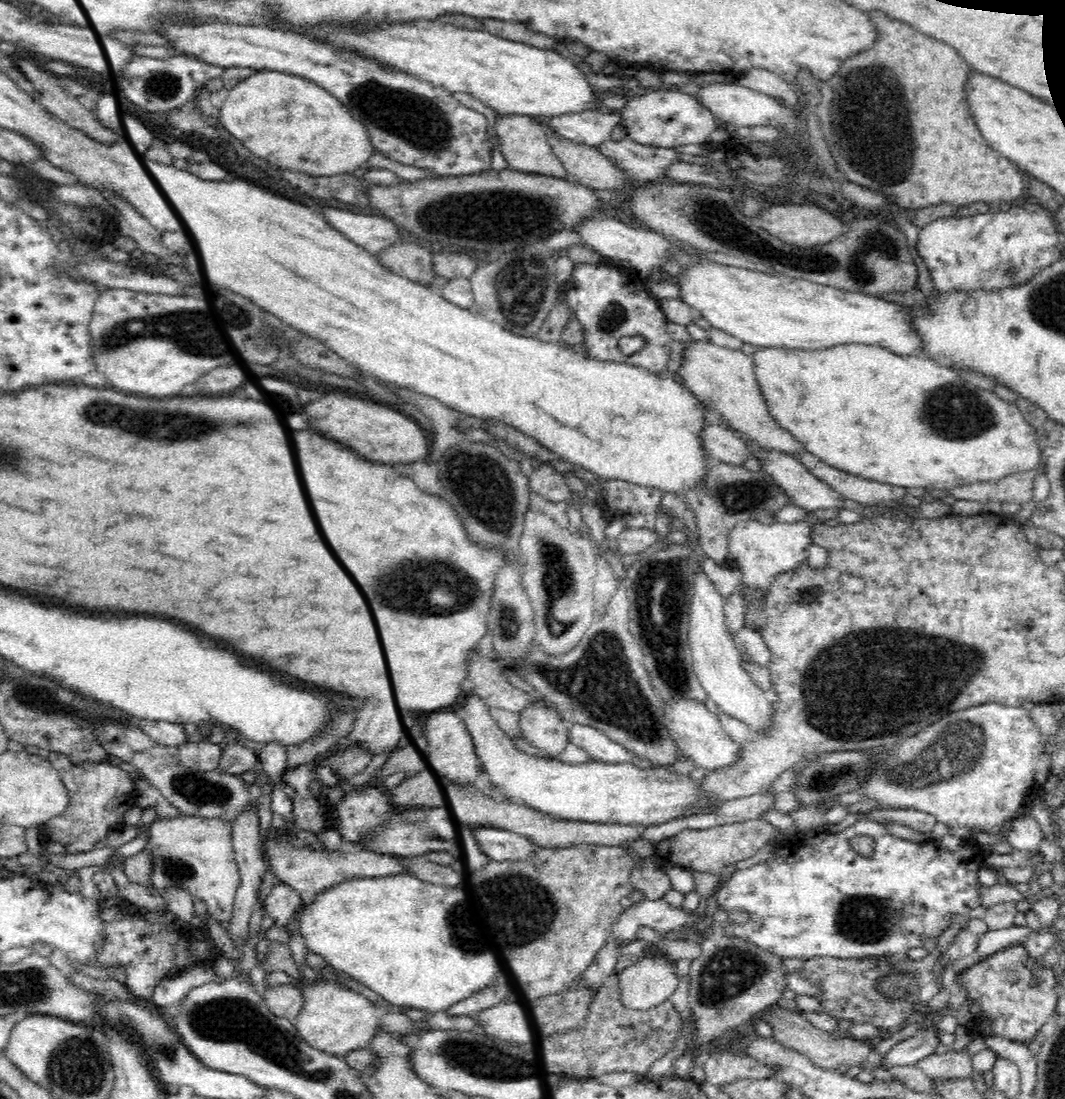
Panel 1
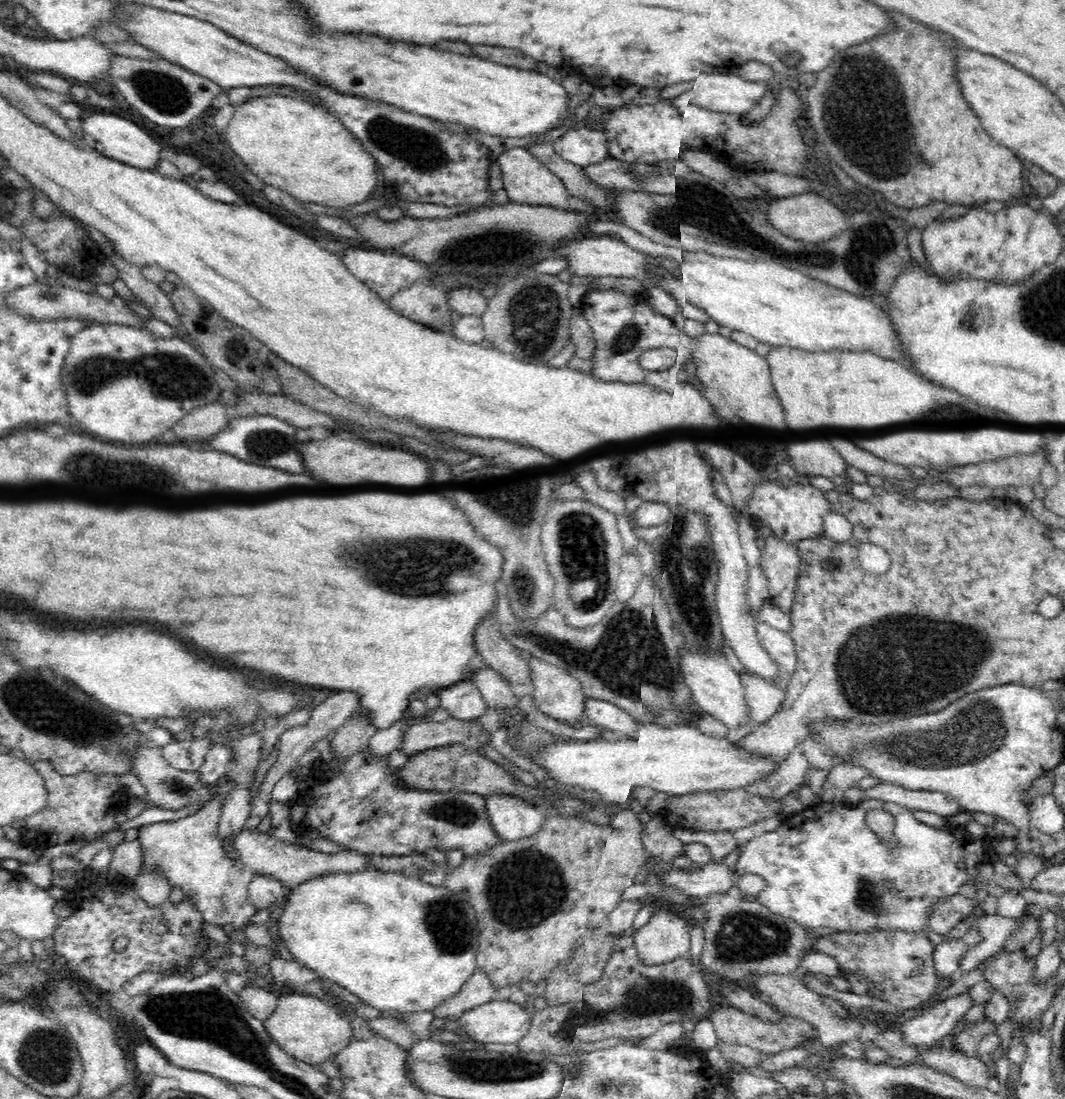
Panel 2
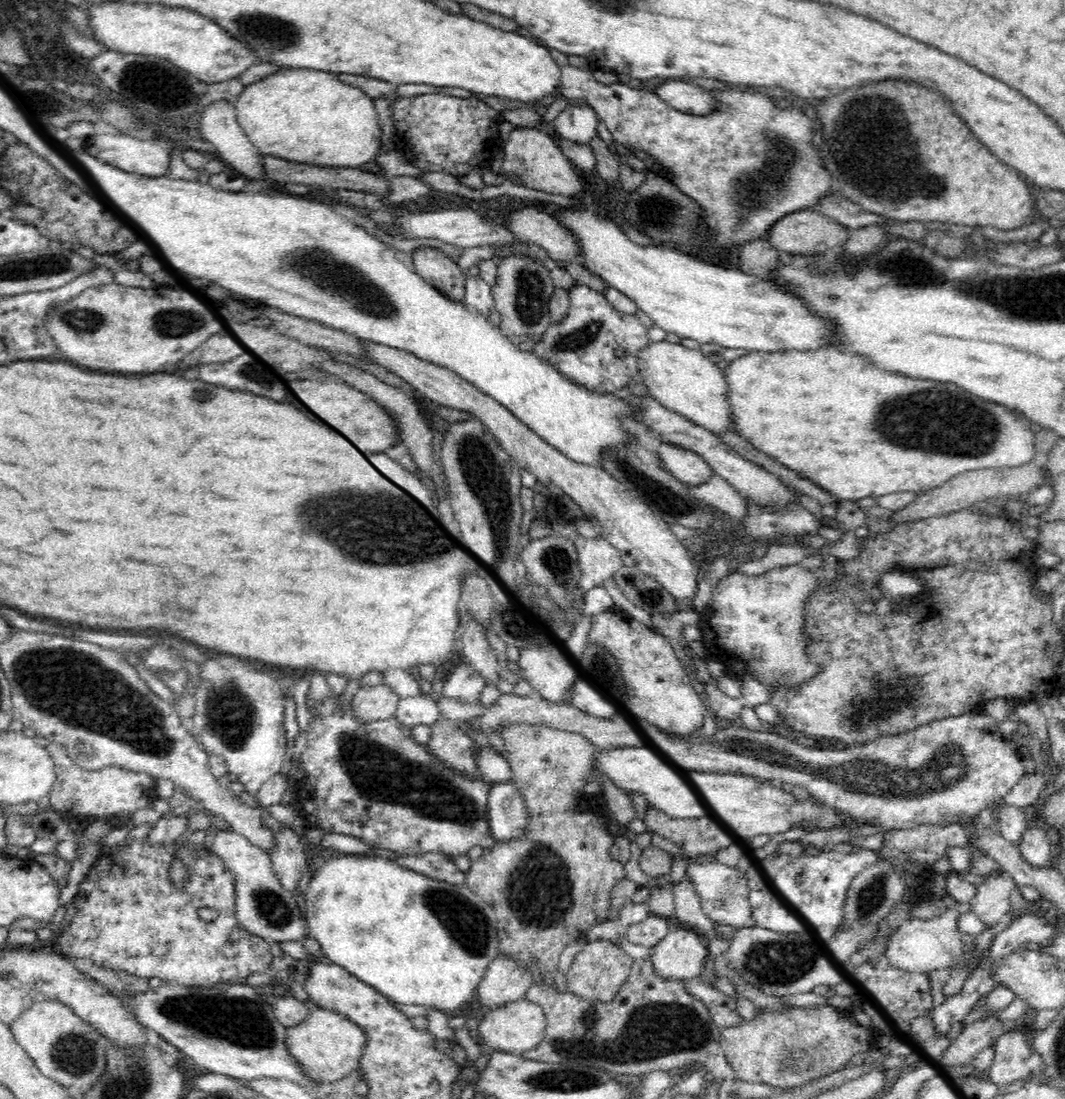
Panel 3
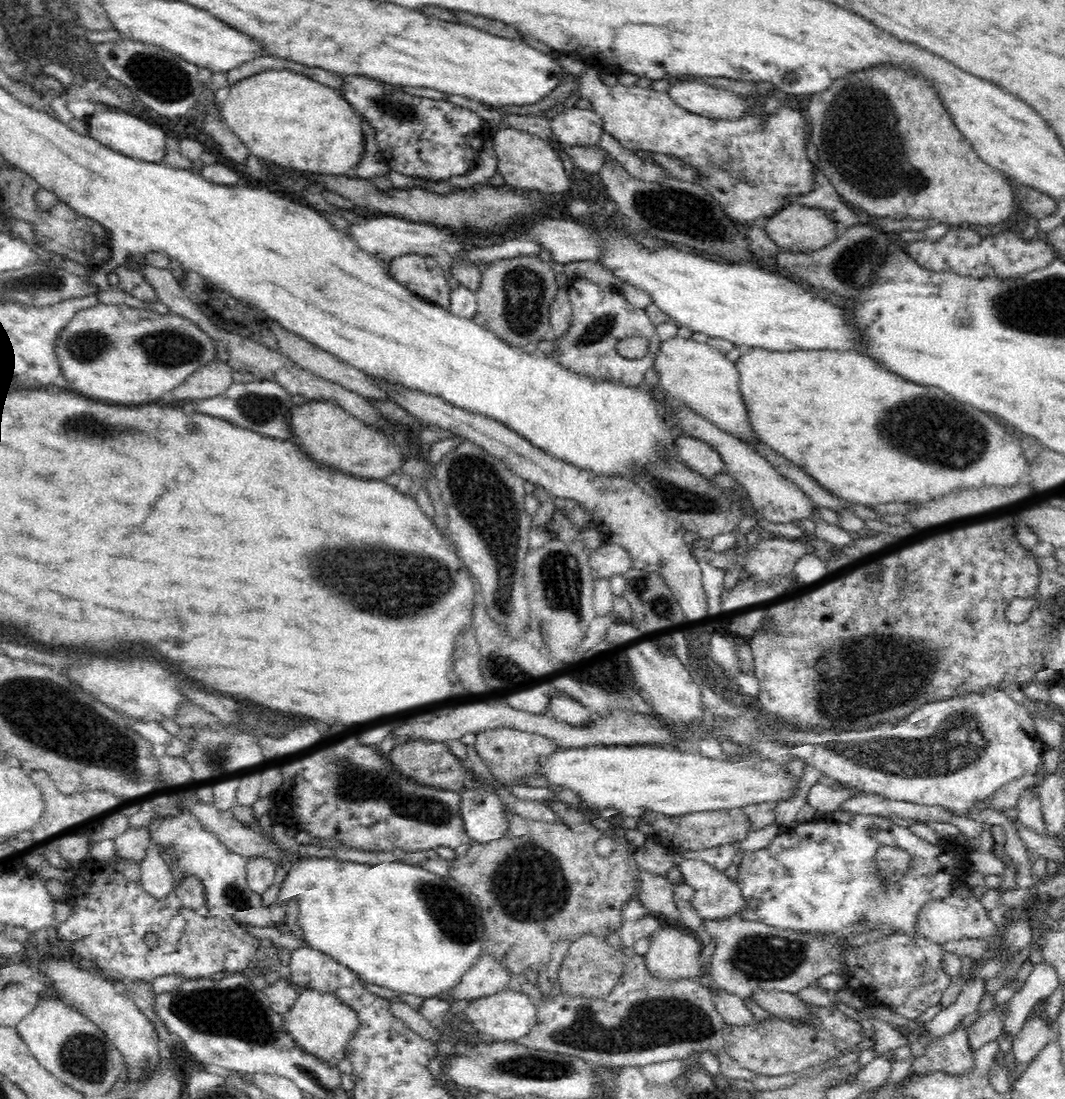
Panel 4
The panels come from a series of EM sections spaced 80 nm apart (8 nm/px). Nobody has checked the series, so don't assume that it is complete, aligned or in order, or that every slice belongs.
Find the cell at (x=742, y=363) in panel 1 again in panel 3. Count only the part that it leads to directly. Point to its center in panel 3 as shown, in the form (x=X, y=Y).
(x=683, y=381)

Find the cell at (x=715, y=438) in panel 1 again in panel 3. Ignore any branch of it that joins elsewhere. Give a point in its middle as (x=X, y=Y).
(x=689, y=469)

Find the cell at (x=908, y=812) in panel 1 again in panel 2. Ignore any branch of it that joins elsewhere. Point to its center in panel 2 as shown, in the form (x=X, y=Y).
(x=919, y=800)

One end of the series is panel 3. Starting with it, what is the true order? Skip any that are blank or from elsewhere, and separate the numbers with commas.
3, 4, 2, 1

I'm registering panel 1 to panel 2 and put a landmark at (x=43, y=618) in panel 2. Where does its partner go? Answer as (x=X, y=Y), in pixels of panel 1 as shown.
(x=51, y=615)

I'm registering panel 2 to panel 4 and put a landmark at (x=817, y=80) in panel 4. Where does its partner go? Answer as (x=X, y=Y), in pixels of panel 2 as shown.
(x=817, y=61)

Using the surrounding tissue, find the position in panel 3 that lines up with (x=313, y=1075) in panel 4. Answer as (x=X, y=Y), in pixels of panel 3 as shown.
(x=326, y=1088)

